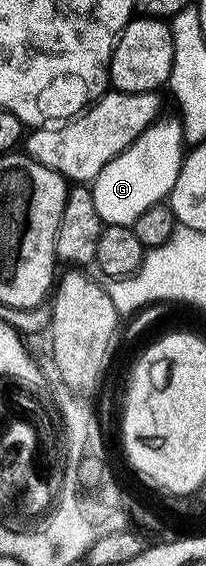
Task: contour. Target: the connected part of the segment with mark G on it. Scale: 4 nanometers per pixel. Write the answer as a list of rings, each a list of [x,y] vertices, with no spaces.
[[[157,120],[125,153],[110,162],[91,186],[94,204],[105,226],[135,226],[136,221],[150,211],[150,207],[163,205],[171,198],[184,166],[186,142],[183,124],[179,120],[164,120]]]

